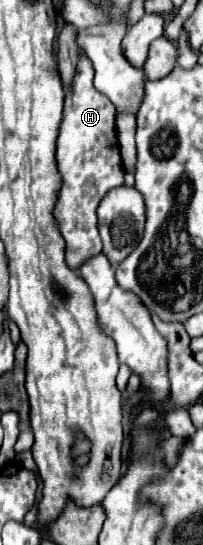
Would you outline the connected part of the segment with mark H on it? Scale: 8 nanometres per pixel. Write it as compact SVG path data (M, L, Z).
M79 53L75 79L65 95L65 113L57 139L57 165L63 175L63 187L55 205L55 219L67 243L65 261L75 271L81 261L101 253L101 237L97 231L97 205L113 187L125 183L123 161L117 147L115 107L93 87L93 67L87 55Z

